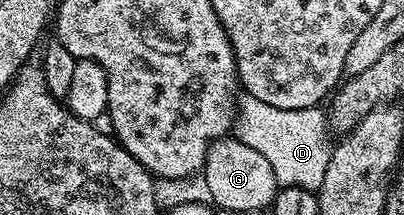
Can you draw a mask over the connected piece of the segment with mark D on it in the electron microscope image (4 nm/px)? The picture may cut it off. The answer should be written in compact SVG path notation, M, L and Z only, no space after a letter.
M243 92L237 98L233 134L269 160L280 187L296 186L316 192L321 188L333 142L327 129L327 115L319 106L296 110L273 108L273 104L265 104L265 100Z

